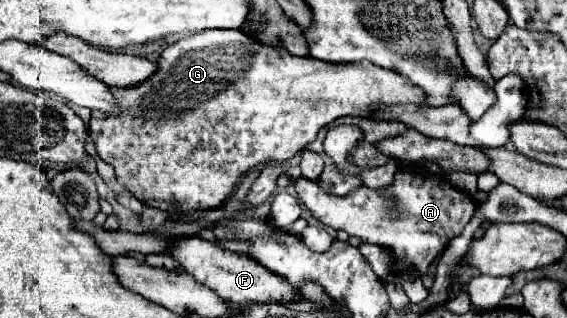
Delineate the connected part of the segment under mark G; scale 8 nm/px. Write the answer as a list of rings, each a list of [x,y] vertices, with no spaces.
[[[204,30],[200,34],[188,36],[178,40],[176,44],[168,46],[162,52],[162,58],[158,60],[158,72],[146,80],[140,86],[134,88],[112,88],[112,94],[116,98],[118,108],[122,110],[120,116],[108,116],[108,114],[94,114],[94,118],[90,120],[90,128],[88,134],[96,144],[98,156],[110,164],[116,172],[116,180],[140,202],[144,202],[146,206],[152,208],[160,208],[166,212],[174,212],[174,210],[182,210],[186,214],[196,214],[196,212],[204,212],[204,210],[212,210],[218,208],[228,194],[236,188],[238,180],[250,172],[254,166],[258,164],[268,164],[268,162],[276,162],[282,164],[286,160],[290,160],[296,152],[304,150],[306,144],[310,144],[318,130],[324,128],[326,124],[330,124],[336,118],[342,116],[360,116],[360,118],[368,118],[372,114],[372,106],[374,104],[416,104],[416,106],[424,106],[424,92],[416,86],[412,86],[404,76],[380,68],[368,60],[362,62],[350,62],[350,64],[332,64],[332,62],[324,62],[324,60],[316,60],[316,58],[300,58],[300,56],[292,56],[288,54],[284,48],[272,48],[266,44],[260,44],[256,40],[252,40],[248,34],[240,32],[240,30]]]

